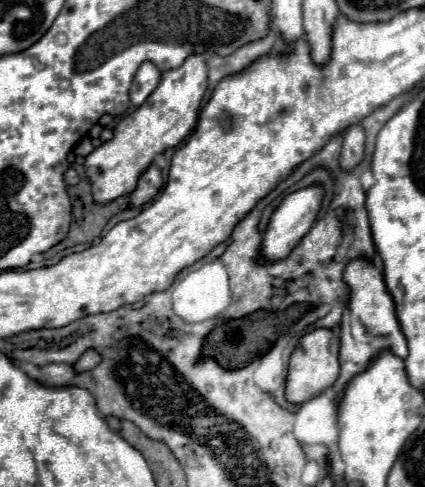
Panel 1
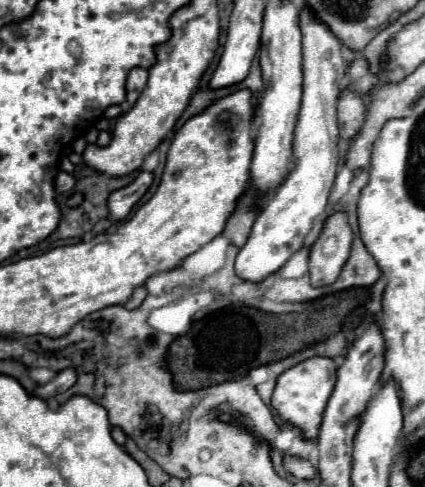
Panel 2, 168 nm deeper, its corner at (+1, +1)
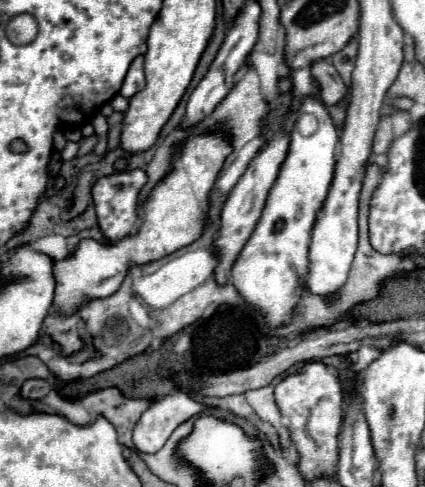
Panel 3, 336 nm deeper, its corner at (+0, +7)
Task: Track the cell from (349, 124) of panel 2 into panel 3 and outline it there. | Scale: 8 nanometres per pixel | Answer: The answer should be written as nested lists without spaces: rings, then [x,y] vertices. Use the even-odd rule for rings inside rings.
[[[322,58],[322,60],[316,60],[312,62],[310,66],[310,74],[312,74],[312,80],[318,84],[318,92],[320,92],[320,98],[326,106],[336,106],[342,98],[346,98],[348,94],[348,86],[342,82],[340,74],[336,72],[336,68],[332,66],[332,62],[328,58]]]

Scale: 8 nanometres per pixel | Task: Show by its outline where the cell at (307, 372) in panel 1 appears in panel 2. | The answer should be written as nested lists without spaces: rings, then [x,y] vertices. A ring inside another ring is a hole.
[[[313,356],[291,366],[277,378],[271,406],[279,412],[279,416],[285,422],[301,428],[307,438],[313,438],[317,436],[319,418],[323,416],[323,406],[327,406],[327,398],[331,396],[333,386],[335,386],[335,362],[327,356]]]

